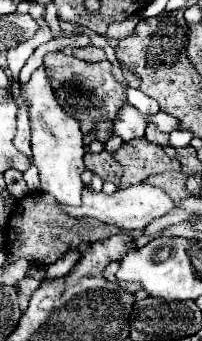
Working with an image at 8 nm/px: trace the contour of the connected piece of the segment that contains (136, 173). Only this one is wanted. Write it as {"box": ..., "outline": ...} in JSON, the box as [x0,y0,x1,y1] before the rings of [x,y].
{"box":[112,138,182,188],"outline":[[[134,138],[124,142],[112,156],[122,166],[120,188],[140,184],[148,176],[158,172],[182,168],[176,158],[168,158],[158,144],[148,142],[146,138]]]}

